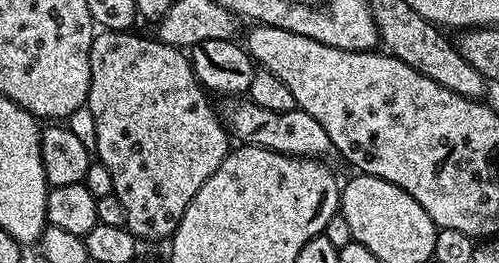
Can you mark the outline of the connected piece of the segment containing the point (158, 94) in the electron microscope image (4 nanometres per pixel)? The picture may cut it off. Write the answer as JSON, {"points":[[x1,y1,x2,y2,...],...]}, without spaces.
{"points":[[99,31,96,32,93,43,91,44,91,86,87,96,85,108,93,115,93,123,97,131,94,152,97,160,105,163,109,167,109,175,113,175,113,193,117,199,121,199,121,207,125,207,126,228,140,242,159,241,170,238,175,232,176,227,181,223,181,215,185,215,185,207,201,191,201,183,221,167,221,163,229,152,229,133,225,128,220,114,213,106,207,102,208,94,195,77,195,72,191,66,191,58,184,50,174,49,171,45,166,45,164,41,151,37,138,37,135,31]]}

